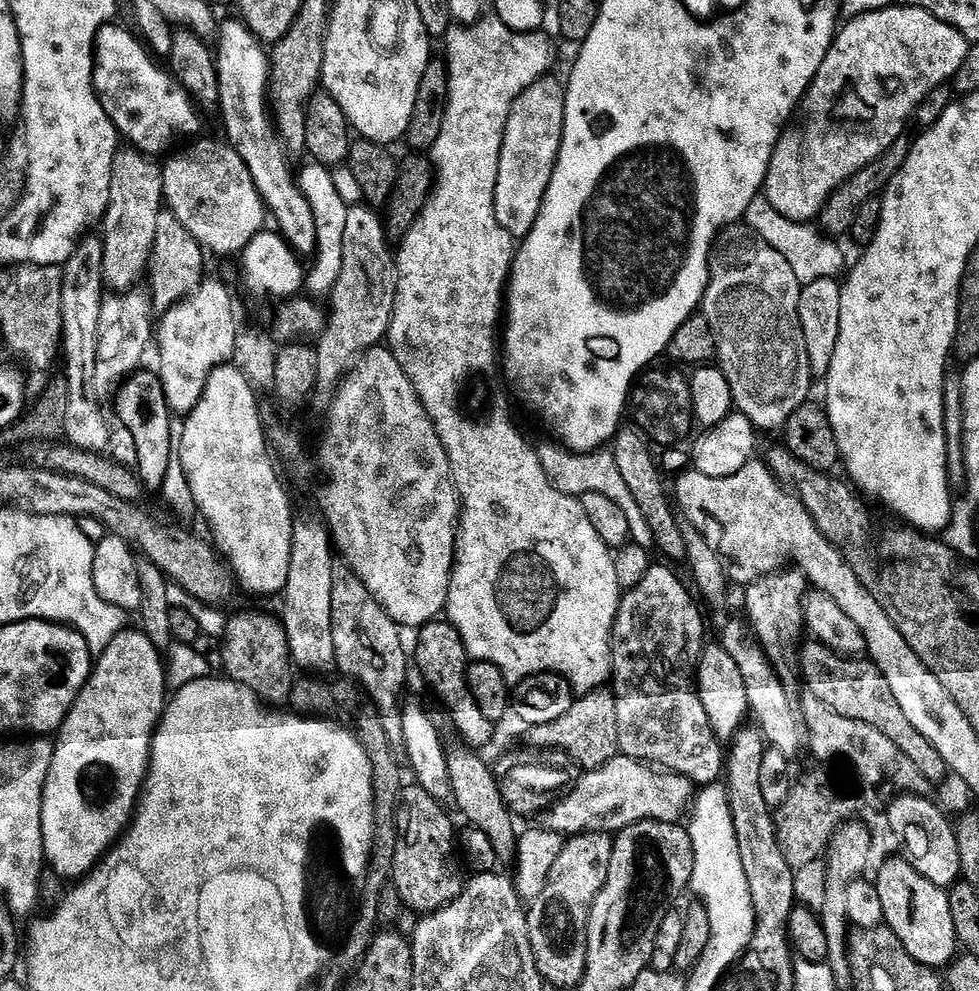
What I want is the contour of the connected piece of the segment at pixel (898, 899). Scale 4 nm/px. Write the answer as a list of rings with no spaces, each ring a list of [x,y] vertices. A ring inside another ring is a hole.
[[[903,855],[890,857],[874,876],[874,883],[882,901],[883,923],[898,934],[898,942],[906,946],[910,956],[928,968],[943,970],[949,967],[958,953],[958,941],[947,891],[914,870]]]

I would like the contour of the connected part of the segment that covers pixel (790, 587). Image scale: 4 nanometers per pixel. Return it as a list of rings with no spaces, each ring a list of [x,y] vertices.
[[[789,569],[761,575],[745,585],[743,591],[749,627],[768,659],[778,668],[782,668],[782,665],[791,660],[794,652],[791,644],[799,638],[801,632],[803,634],[805,629],[803,600],[808,590],[808,579],[800,569]]]

